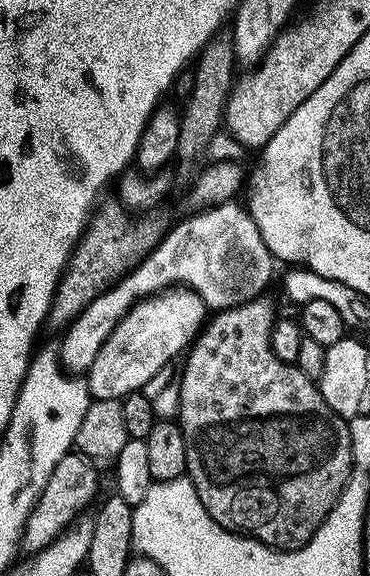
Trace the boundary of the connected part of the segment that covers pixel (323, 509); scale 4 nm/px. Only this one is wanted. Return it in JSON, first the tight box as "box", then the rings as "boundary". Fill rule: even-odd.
{"box":[175,296,353,550],"boundary":[[[265,296],[252,299],[251,301],[239,304],[235,307],[228,307],[225,310],[216,311],[206,321],[201,328],[201,333],[193,339],[188,347],[185,358],[185,371],[180,371],[179,404],[175,410],[175,418],[183,432],[183,440],[187,448],[187,460],[185,468],[187,477],[192,482],[203,508],[216,520],[225,530],[232,530],[235,534],[240,534],[247,538],[254,538],[256,542],[263,543],[264,546],[272,546],[274,550],[297,550],[323,524],[323,520],[331,512],[331,508],[339,500],[341,489],[347,484],[349,473],[353,467],[353,457],[351,456],[351,436],[349,435],[349,423],[344,418],[340,418],[332,408],[323,400],[321,387],[316,381],[307,376],[296,364],[290,364],[279,360],[271,348],[271,332],[275,321],[273,306]]]}

